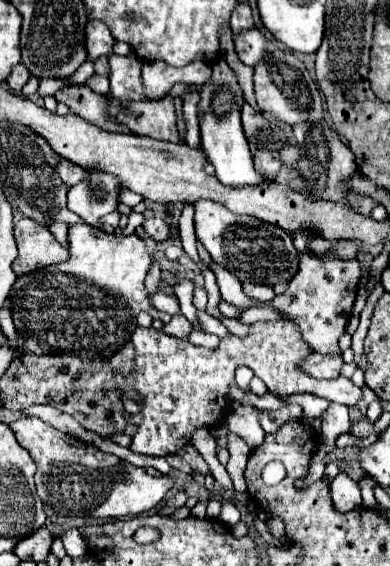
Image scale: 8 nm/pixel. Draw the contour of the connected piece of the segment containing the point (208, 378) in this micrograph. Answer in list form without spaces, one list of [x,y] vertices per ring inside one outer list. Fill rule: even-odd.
[[[262,321],[262,323],[254,323],[248,329],[246,337],[236,337],[236,335],[226,335],[224,339],[220,339],[220,345],[216,349],[204,349],[198,347],[190,341],[184,339],[176,339],[170,337],[154,327],[136,327],[134,335],[132,335],[132,345],[136,351],[134,357],[134,369],[128,375],[122,375],[120,379],[120,389],[124,393],[134,391],[138,395],[138,399],[134,399],[140,407],[140,415],[142,415],[142,423],[138,425],[138,431],[132,439],[132,451],[142,453],[142,455],[156,455],[156,457],[166,457],[166,455],[174,455],[180,449],[192,445],[192,435],[196,429],[206,427],[210,429],[210,425],[214,425],[218,419],[224,419],[230,413],[230,397],[228,397],[228,389],[234,383],[234,369],[238,369],[240,365],[246,365],[254,371],[256,377],[260,377],[268,391],[278,395],[278,397],[288,397],[294,393],[312,393],[316,397],[322,397],[326,401],[334,401],[334,403],[342,403],[348,407],[354,407],[358,403],[358,399],[362,397],[362,391],[346,377],[338,377],[334,381],[320,381],[320,379],[312,379],[302,367],[300,363],[312,355],[312,347],[308,347],[304,343],[304,339],[300,337],[300,327],[296,327],[294,321]]]

